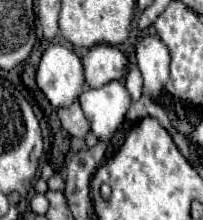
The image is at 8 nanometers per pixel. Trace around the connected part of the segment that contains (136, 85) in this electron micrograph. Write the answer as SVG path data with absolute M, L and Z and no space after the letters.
M131 60L131 70L129 70L129 74L127 74L125 86L127 86L131 98L133 98L133 100L139 100L141 90L143 90L143 78L141 78L141 72L139 72L135 60Z

